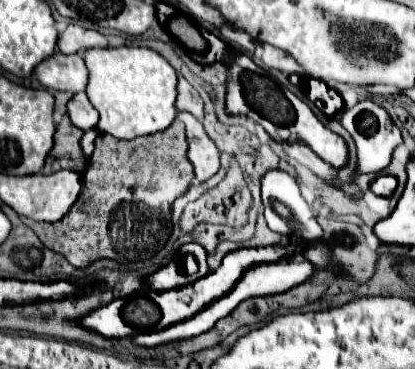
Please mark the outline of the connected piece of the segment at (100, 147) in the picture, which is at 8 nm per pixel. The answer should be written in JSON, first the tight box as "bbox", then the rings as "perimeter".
{"bbox":[21,119,193,267],"perimeter":[[[179,119],[165,131],[137,137],[133,141],[119,141],[107,133],[97,135],[95,153],[91,155],[91,163],[83,171],[83,187],[69,209],[69,213],[55,221],[55,223],[39,223],[27,217],[21,217],[25,225],[29,225],[37,237],[53,251],[59,251],[67,257],[67,261],[75,267],[85,267],[95,259],[111,257],[119,263],[149,259],[161,249],[171,233],[171,203],[183,195],[193,179],[193,165],[187,159],[187,141],[185,141],[185,127]]]}

